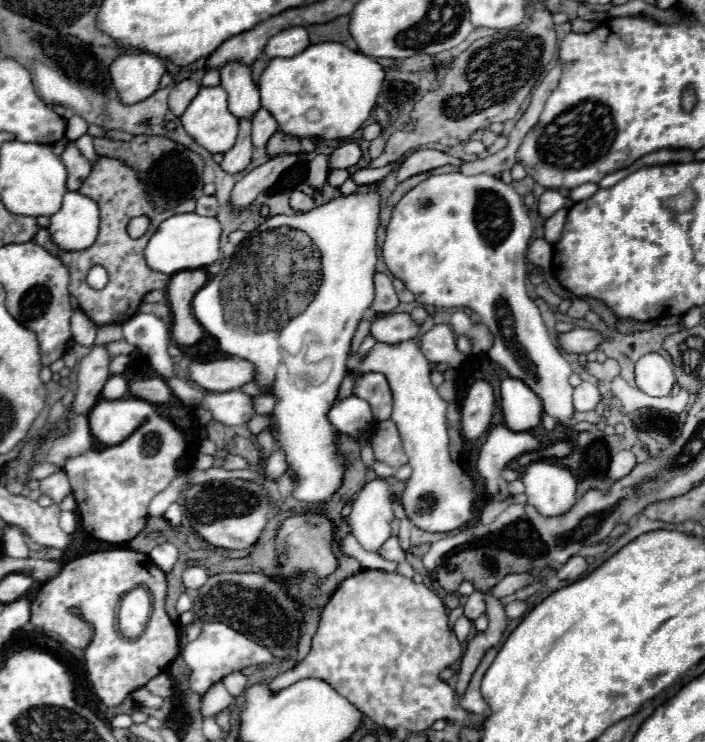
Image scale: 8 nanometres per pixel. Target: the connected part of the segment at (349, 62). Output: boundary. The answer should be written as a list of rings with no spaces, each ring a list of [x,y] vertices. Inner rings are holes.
[[[340,42],[310,44],[304,52],[292,58],[272,58],[262,70],[258,88],[262,108],[272,112],[280,132],[296,138],[322,138],[322,140],[344,140],[350,138],[370,116],[376,96],[382,90],[386,68],[374,58],[346,48]]]

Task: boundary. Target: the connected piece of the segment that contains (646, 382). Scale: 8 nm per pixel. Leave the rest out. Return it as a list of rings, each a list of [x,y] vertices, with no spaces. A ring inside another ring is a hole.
[[[646,354],[636,362],[636,384],[648,396],[668,396],[674,382],[672,364],[660,354]]]

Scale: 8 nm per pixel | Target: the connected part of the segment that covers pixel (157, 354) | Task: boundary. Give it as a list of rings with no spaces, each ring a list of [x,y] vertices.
[[[154,312],[146,314],[134,314],[124,324],[124,338],[132,346],[136,346],[148,360],[150,366],[162,376],[170,378],[174,376],[174,364],[168,356],[168,344],[170,344],[170,320],[156,316]]]

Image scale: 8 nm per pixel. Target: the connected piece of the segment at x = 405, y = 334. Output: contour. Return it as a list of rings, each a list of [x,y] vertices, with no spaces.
[[[390,314],[388,318],[372,322],[372,336],[376,342],[398,344],[418,336],[420,326],[412,322],[410,314]]]

